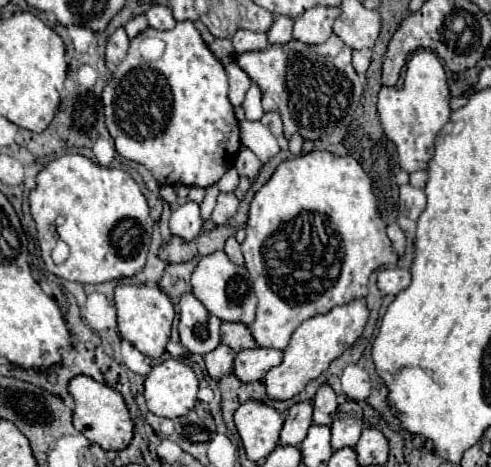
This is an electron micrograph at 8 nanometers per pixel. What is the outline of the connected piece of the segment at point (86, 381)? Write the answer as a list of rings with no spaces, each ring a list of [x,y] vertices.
[[[76,375],[68,383],[68,391],[76,403],[74,413],[72,413],[72,421],[74,421],[74,427],[82,435],[86,435],[92,443],[98,443],[106,451],[118,451],[130,443],[130,439],[134,435],[132,433],[134,425],[130,423],[126,403],[116,389],[108,387],[106,383],[98,383],[88,375]]]

